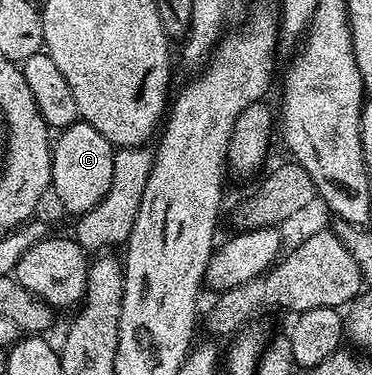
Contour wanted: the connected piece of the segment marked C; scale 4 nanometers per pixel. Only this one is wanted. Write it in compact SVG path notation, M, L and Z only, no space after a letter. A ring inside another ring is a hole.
M83 121L72 123L58 135L61 136L58 139L56 136L55 142L52 144L53 182L51 191L52 194L57 194L58 201L73 214L73 217L80 217L95 205L99 205L99 201L103 201L107 189L111 189L111 169L113 168L115 148L107 141L107 137L103 137L103 133L99 133L99 129L95 129Z

